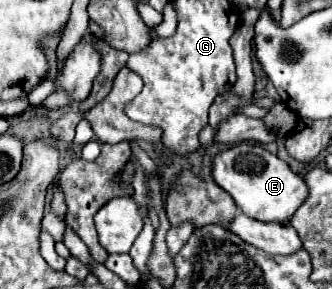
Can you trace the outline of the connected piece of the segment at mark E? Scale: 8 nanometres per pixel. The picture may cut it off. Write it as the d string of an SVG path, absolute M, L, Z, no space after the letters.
M239 143L219 151L211 163L211 175L245 215L259 221L289 221L307 195L303 179L295 175L285 161L253 143Z

